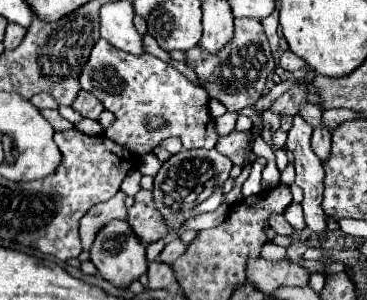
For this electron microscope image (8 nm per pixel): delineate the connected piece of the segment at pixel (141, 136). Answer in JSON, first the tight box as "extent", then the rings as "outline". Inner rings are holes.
{"extent":[79,39,219,157],"outline":[[[99,39],[79,73],[79,83],[83,91],[93,93],[115,115],[115,123],[105,129],[105,135],[123,147],[131,147],[137,157],[147,155],[167,137],[179,137],[183,149],[213,149],[219,139],[215,119],[209,115],[207,93],[159,57],[149,53],[141,57],[127,55]],[[149,115],[163,115],[169,125],[159,131],[147,131],[145,119]]]}

